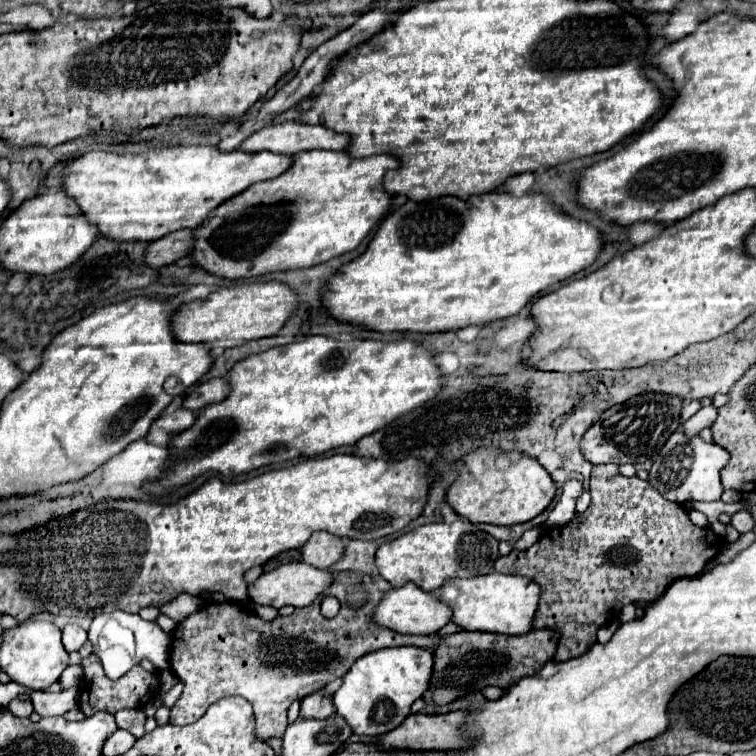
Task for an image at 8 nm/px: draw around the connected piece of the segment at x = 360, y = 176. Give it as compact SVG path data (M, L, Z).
M308 150L308 152L298 152L294 156L294 164L284 172L280 174L278 178L272 178L272 180L264 180L264 182L258 182L254 186L250 186L246 192L226 200L224 204L220 204L216 208L216 212L212 212L212 216L208 216L204 220L204 224L200 228L196 228L196 246L194 246L194 252L192 252L192 258L198 266L202 266L204 270L208 270L210 274L216 274L216 276L222 276L222 278L230 278L230 280L238 280L238 278L254 278L254 276L262 276L262 274L268 274L268 272L278 272L278 270L294 270L294 268L310 268L310 266L316 266L316 264L322 264L330 258L336 258L336 256L342 256L354 248L360 246L360 242L372 232L372 228L376 228L384 216L388 214L390 210L390 204L392 204L392 196L384 190L384 174L392 168L398 168L398 158L394 158L392 154L376 154L376 156L368 156L368 158L352 158L346 150Z

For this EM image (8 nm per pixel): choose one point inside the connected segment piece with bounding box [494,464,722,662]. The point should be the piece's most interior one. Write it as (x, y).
(631, 544)

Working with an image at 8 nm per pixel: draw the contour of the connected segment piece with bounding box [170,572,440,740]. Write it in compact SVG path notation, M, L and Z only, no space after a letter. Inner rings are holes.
M338 572L334 586L330 586L326 592L322 592L322 596L318 596L310 606L298 608L292 616L276 616L270 622L258 618L254 612L244 610L236 602L204 604L200 610L196 610L194 614L190 614L182 622L178 622L176 628L172 630L170 666L172 666L172 672L176 674L176 678L184 684L184 690L182 690L182 696L176 700L176 704L170 708L170 724L180 724L180 726L192 724L198 718L202 718L204 712L208 710L208 706L218 702L220 698L242 696L254 708L256 738L268 740L272 736L284 734L284 730L288 726L286 712L294 700L302 700L310 692L318 692L324 684L328 684L336 678L342 678L350 670L354 660L358 660L366 652L380 650L386 646L422 646L428 650L436 648L436 644L440 640L440 636L436 636L436 634L434 636L404 636L398 632L390 634L390 630L370 624L370 620L366 620L366 612L370 612L370 608L374 608L374 604L380 598L382 598L382 592L372 584L370 576L360 574L360 572ZM354 582L364 582L366 592L368 592L368 600L360 608L348 606L348 600L346 600L348 588L352 588ZM332 594L340 600L342 608L336 618L328 620L320 614L320 602L324 596L332 596Z

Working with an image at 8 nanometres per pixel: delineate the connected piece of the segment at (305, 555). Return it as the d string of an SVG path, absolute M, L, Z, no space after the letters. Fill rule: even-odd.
M314 532L302 546L302 560L316 568L330 568L336 560L340 560L342 552L344 544L338 536L330 532Z

